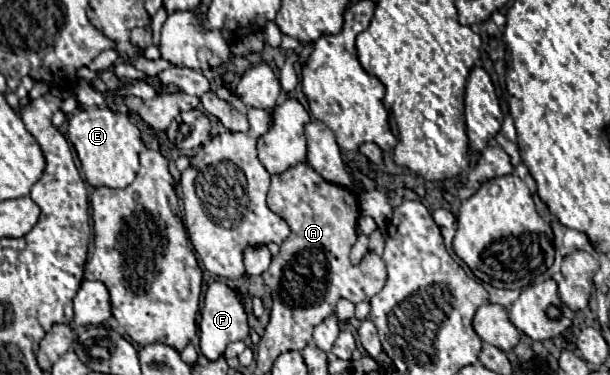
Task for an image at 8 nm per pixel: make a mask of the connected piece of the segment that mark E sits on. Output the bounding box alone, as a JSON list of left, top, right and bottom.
[68,107,144,187]

